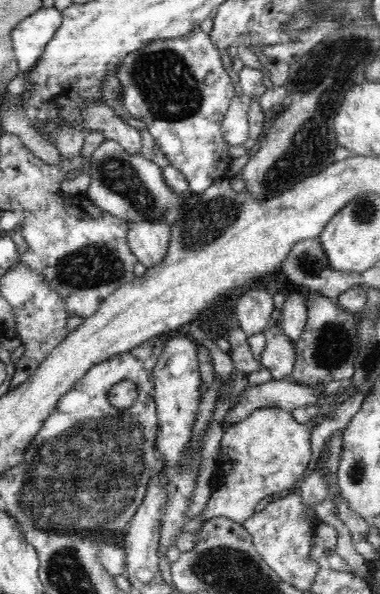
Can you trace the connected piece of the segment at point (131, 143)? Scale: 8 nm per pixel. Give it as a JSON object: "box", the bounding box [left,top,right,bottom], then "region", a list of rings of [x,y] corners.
{"box":[84,100,142,154],"region":[[[104,100],[84,108],[86,132],[100,132],[106,140],[116,140],[130,154],[142,152],[142,134],[128,122],[124,122],[114,108]]]}

